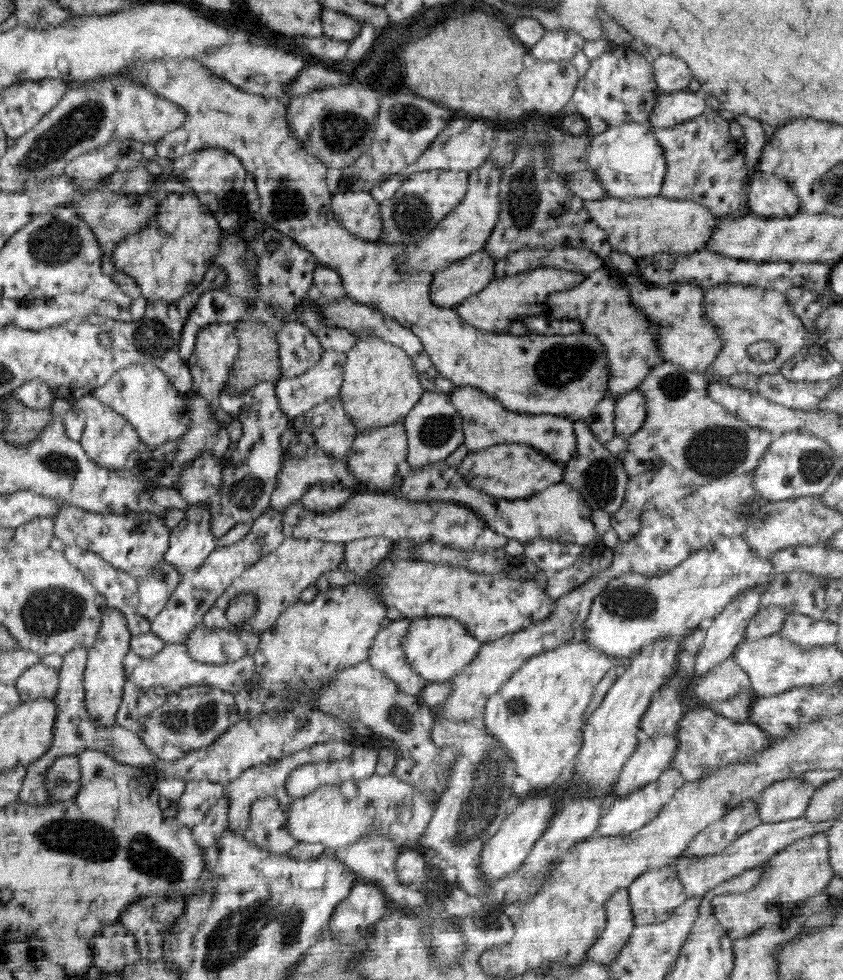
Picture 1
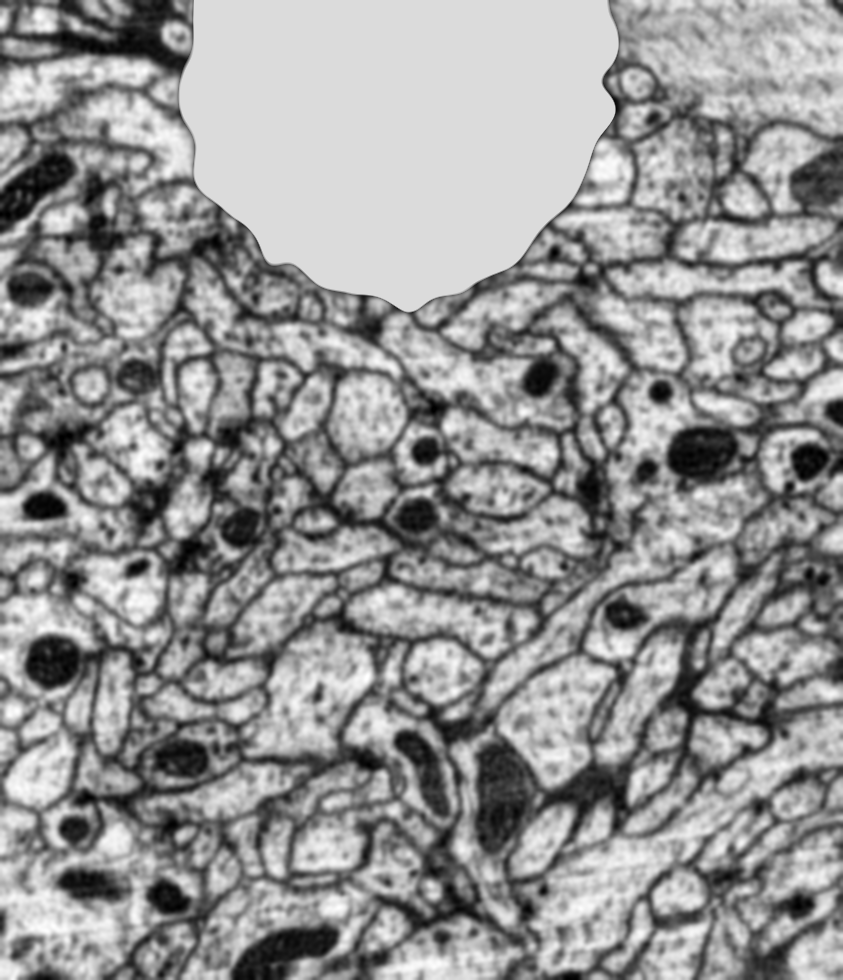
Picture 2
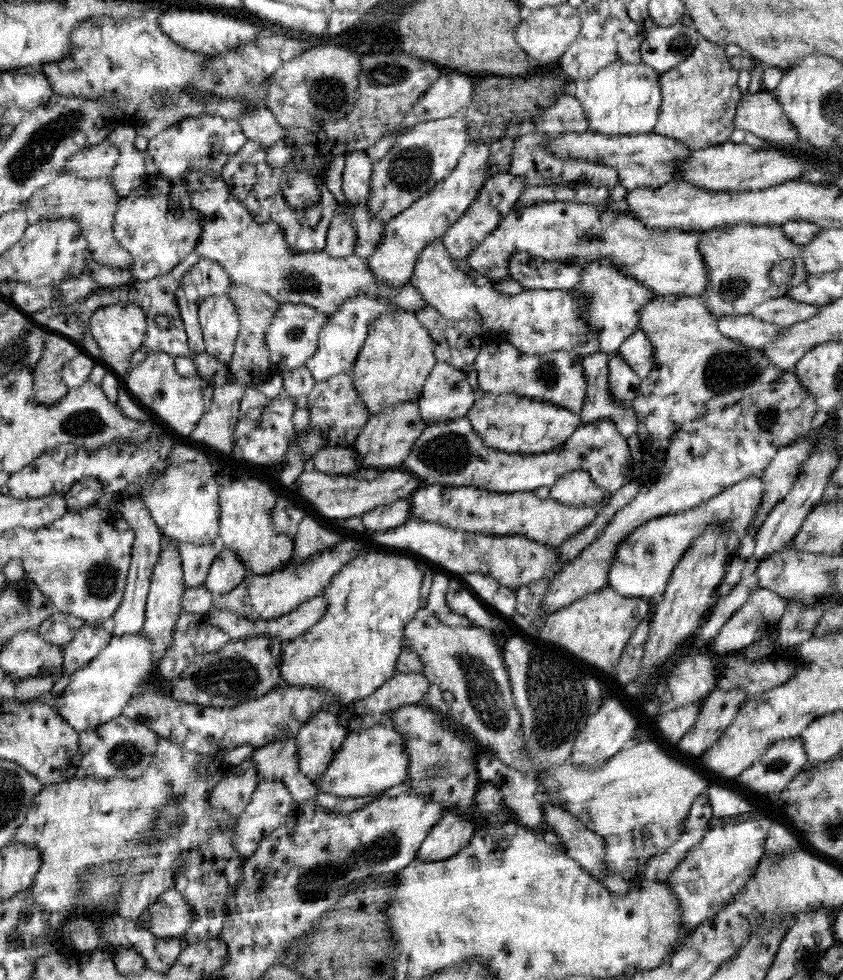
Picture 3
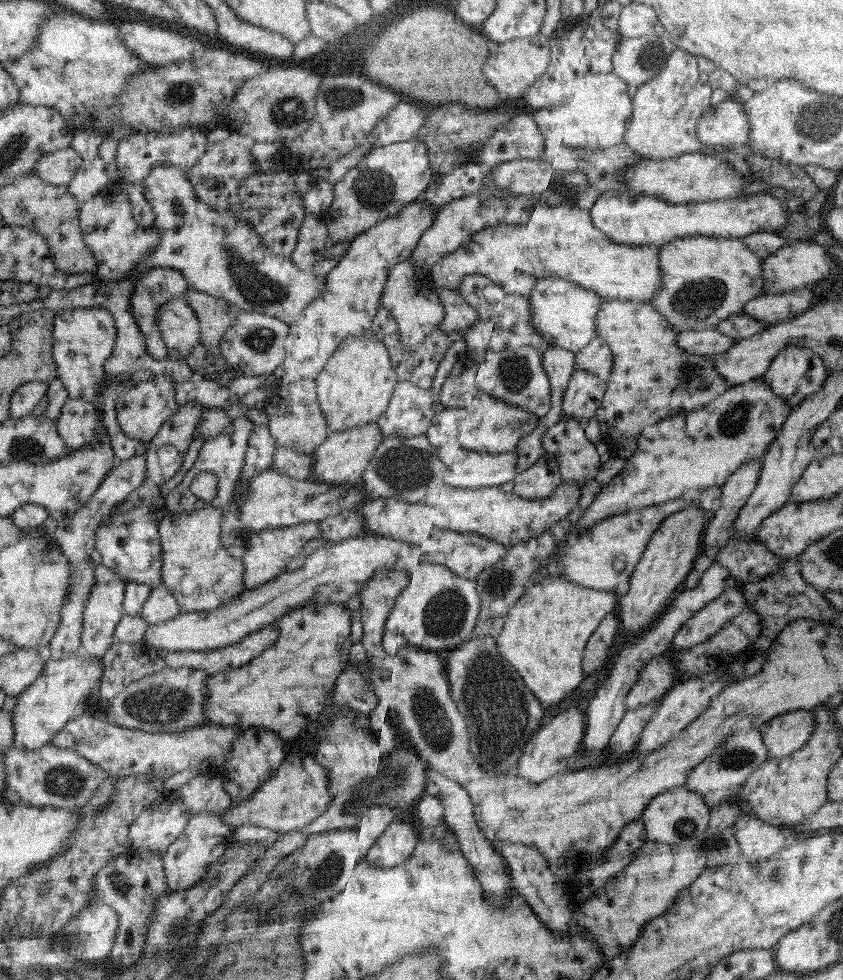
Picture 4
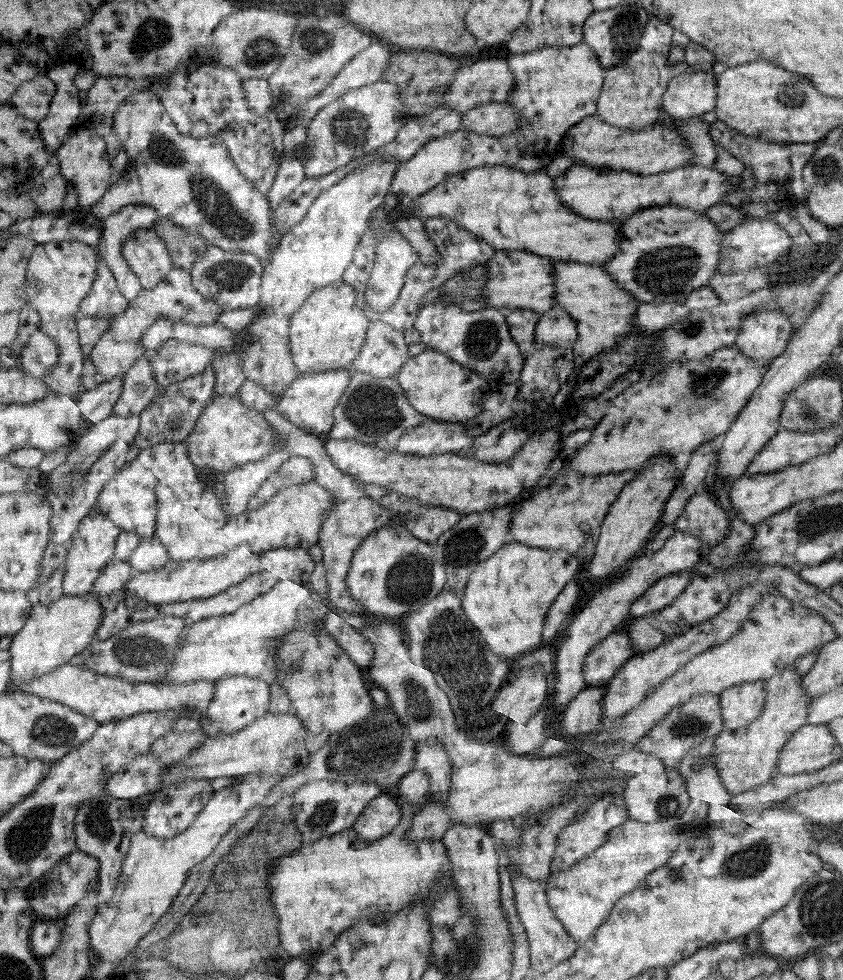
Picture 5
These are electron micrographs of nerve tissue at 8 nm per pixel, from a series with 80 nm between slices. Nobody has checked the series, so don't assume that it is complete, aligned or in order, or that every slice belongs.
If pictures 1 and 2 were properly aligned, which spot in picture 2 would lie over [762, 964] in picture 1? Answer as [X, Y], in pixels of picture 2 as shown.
[785, 963]

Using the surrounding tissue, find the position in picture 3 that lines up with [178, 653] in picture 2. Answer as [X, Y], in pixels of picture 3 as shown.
[228, 568]

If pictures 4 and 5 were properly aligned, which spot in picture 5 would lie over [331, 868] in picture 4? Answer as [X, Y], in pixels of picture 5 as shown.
[315, 820]

